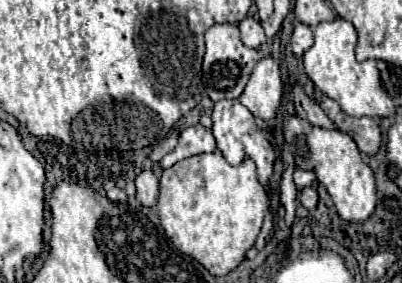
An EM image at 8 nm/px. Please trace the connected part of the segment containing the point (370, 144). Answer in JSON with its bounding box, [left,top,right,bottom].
[320,97,382,155]

